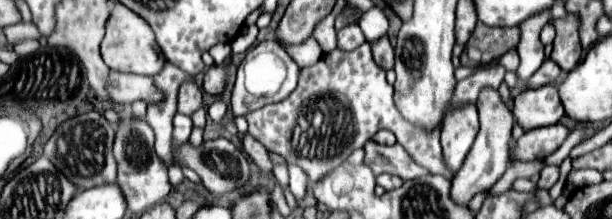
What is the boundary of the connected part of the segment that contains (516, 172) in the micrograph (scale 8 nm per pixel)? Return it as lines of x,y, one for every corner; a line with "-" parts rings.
544,160
515,162
507,168
508,170
506,170
502,178
492,186
489,193
492,194
492,196
498,196
498,194
502,194
502,192
510,189
517,178
531,178
534,174
540,173
544,166

